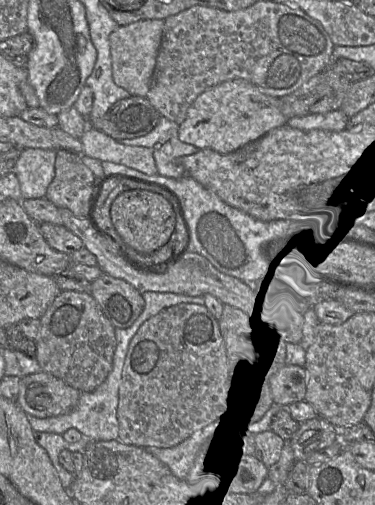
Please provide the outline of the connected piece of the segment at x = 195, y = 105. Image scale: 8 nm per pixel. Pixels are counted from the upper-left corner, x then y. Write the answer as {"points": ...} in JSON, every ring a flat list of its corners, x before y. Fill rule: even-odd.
{"points":[[237,78,212,86,195,99,187,110,185,120,179,125,178,138,199,150,210,149,220,154,229,154,270,130,287,124,287,121,280,110,280,98,269,96,249,81]]}

